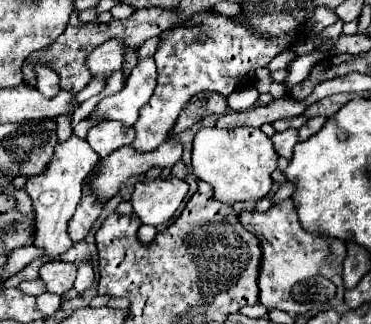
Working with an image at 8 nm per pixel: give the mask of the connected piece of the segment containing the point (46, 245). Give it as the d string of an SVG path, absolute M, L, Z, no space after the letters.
M71 134L71 138L67 138L65 142L55 144L55 154L47 164L47 168L39 176L27 180L25 190L29 192L37 214L37 238L34 245L43 250L40 257L45 256L48 259L61 257L72 247L73 243L69 234L65 232L65 226L73 216L73 210L77 208L77 202L81 198L81 184L89 176L89 172L97 166L97 162L99 158L91 150L87 140L81 140L75 134Z

